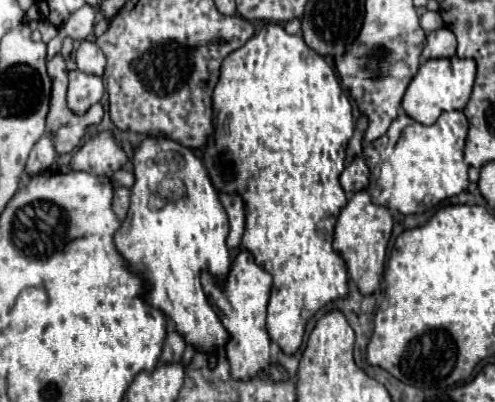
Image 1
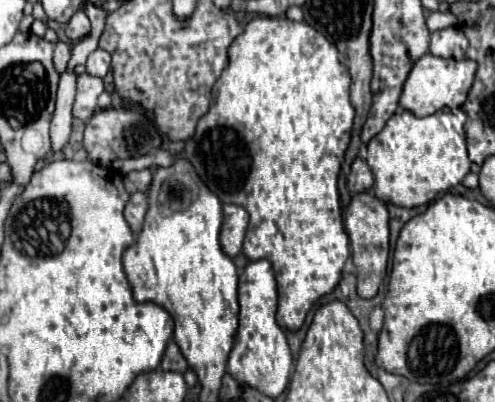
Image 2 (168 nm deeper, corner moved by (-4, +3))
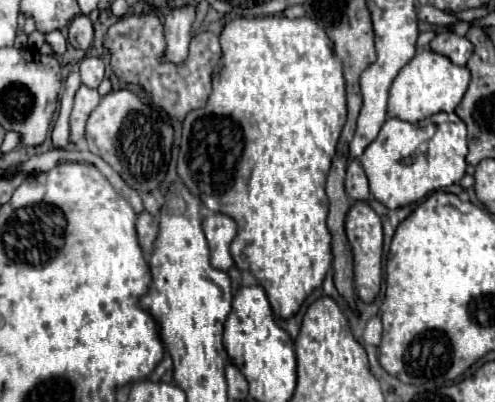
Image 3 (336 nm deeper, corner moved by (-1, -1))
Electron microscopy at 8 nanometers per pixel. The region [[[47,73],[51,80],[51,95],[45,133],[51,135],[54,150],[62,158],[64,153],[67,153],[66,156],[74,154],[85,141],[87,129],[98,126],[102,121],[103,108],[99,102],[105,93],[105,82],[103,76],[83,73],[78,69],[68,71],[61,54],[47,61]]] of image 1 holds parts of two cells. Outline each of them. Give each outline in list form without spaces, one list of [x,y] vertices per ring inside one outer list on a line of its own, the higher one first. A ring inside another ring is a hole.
[[[56,54],[51,61],[47,61],[47,73],[51,80],[51,95],[49,111],[45,122],[45,133],[51,135],[54,150],[57,156],[62,158],[64,153],[67,153],[66,156],[70,156],[78,150],[85,141],[86,131],[89,127],[99,125],[103,117],[103,108],[99,102],[91,105],[85,113],[75,113],[69,108],[67,102],[69,71],[66,68],[65,59],[62,58],[61,54]]]
[[[78,69],[69,71],[67,102],[75,113],[85,113],[91,105],[100,102],[105,93],[103,76],[83,73]]]

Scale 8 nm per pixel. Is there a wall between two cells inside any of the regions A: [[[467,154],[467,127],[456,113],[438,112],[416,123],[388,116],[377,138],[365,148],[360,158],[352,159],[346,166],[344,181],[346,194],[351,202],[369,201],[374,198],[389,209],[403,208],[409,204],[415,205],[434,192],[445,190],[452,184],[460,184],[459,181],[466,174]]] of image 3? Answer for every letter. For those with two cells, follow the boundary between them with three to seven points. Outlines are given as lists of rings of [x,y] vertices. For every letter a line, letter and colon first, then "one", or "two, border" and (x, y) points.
A: two, border (358, 159), (367, 179), (371, 197)

